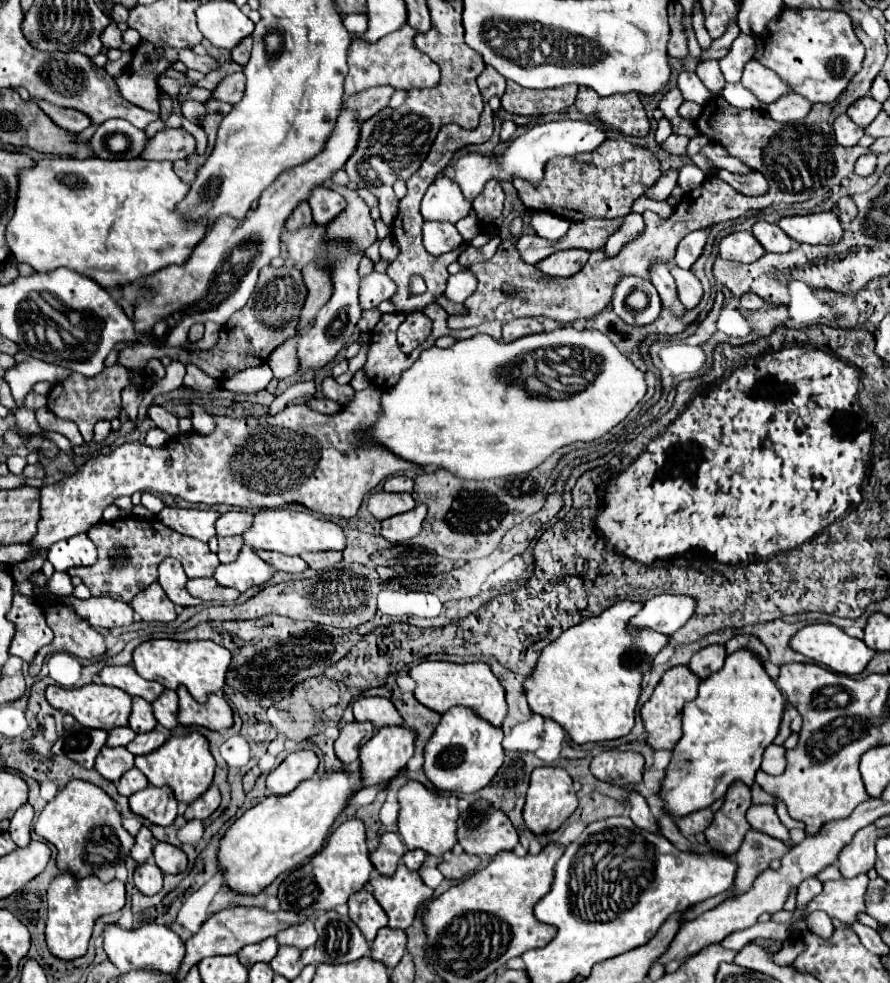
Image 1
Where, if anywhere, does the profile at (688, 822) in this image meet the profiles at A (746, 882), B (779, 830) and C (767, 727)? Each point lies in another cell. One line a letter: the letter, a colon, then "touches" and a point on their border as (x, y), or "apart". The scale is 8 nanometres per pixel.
A: apart
B: apart
C: touches (691, 812)

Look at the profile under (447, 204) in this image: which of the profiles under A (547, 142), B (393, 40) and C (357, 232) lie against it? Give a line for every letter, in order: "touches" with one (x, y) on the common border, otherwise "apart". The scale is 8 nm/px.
A: touches (460, 191)
B: apart
C: apart

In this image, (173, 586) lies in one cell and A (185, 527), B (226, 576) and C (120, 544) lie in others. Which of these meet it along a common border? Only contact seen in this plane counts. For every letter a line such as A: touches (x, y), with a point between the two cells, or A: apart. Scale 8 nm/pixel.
A: apart
B: apart
C: touches (173, 558)

